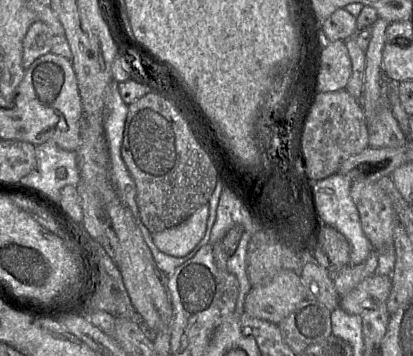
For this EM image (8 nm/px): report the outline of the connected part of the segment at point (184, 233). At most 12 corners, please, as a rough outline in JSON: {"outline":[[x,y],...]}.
{"outline":[[209,205],[151,234],[162,253],[185,256],[202,240]]}

